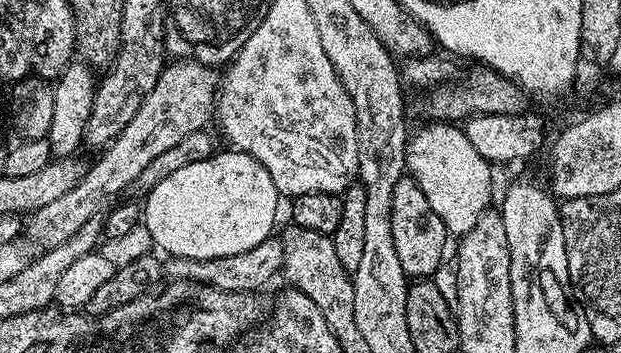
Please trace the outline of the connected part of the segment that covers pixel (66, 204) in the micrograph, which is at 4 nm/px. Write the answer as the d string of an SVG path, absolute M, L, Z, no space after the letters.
M196 60L168 63L157 78L157 86L149 90L149 98L141 102L141 110L133 114L133 122L129 122L119 137L98 153L99 161L88 167L77 186L73 186L69 194L61 194L61 198L49 202L49 206L41 206L36 212L30 213L28 220L31 221L25 224L26 239L46 250L73 238L73 234L77 234L85 222L96 219L116 199L114 196L118 192L130 189L141 170L145 170L145 166L149 166L157 154L173 150L173 146L189 138L189 134L202 132L210 120L212 123L217 112L220 87L220 73L210 64L198 64Z

